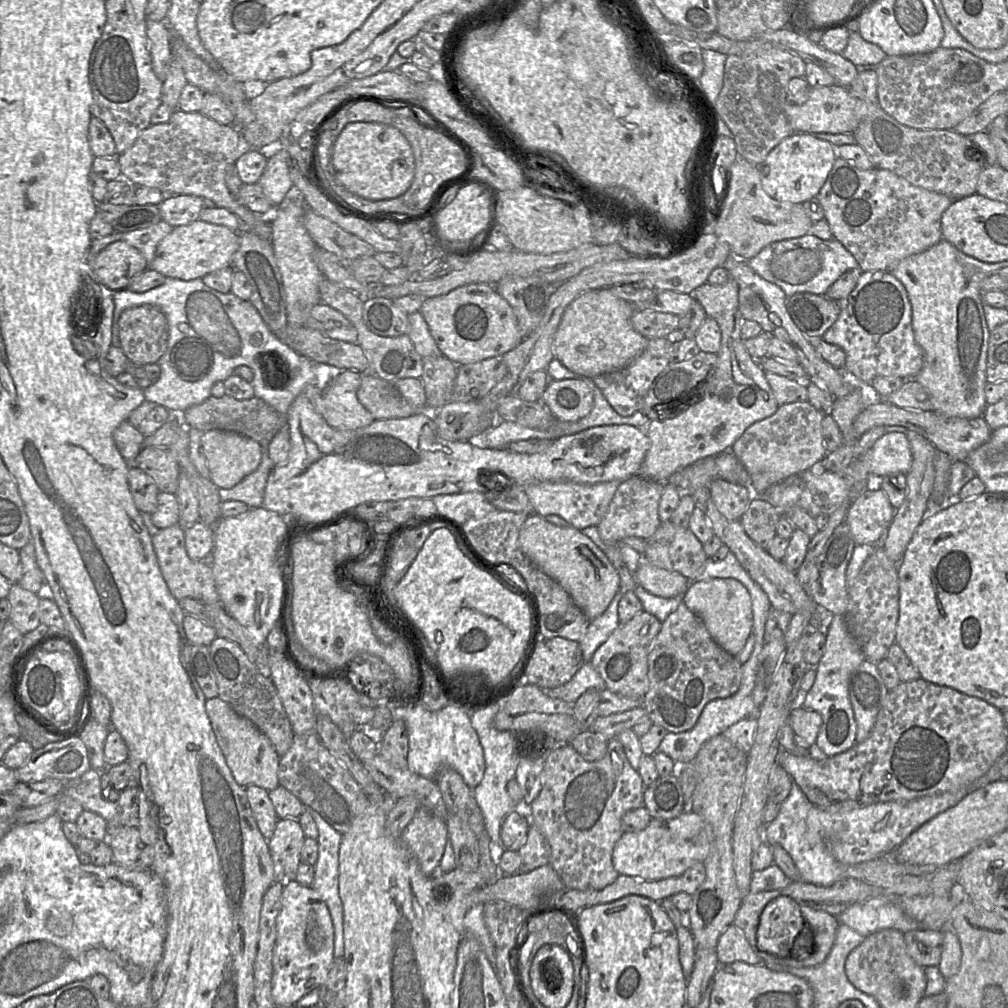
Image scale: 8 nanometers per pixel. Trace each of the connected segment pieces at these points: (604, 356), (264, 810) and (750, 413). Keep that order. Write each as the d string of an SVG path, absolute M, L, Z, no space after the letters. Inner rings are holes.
M610 288L581 293L567 306L562 315L552 343L554 359L578 376L590 379L622 369L646 348L649 341L632 326L631 317L636 310L632 303L617 297Z
M249 785L245 790L258 828L264 838L269 841L279 820L274 805L269 798L269 792L256 785Z
M732 279L723 285L704 283L690 293L704 308L707 317L715 319L721 330L721 346L717 353L716 370L706 385L703 399L684 413L671 419L651 420L645 427L650 441L638 475L660 483L668 482L677 471L694 462L728 451L734 442L752 424L772 416L779 405L765 378L765 371L746 350L741 338L743 317L738 304L738 285Z

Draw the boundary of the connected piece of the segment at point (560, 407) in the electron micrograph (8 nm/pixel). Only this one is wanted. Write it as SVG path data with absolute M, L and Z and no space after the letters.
M582 378L550 380L541 402L562 421L578 421L593 407L593 391Z

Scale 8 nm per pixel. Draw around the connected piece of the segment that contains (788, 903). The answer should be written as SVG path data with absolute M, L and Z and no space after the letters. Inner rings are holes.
M782 893L772 899L761 913L757 929L757 945L762 953L775 961L793 946L804 927L798 903Z

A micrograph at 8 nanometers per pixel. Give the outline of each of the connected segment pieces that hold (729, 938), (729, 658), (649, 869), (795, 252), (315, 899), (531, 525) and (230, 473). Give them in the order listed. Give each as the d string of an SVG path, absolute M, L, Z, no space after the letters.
M731 924L719 937L716 952L720 965L745 962L761 965L762 959L753 951L743 931Z
M683 602L662 622L659 633L649 645L647 665L649 690L642 698L642 707L653 724L672 733L692 729L707 703L733 695L742 680L742 664L713 640L702 619Z
M685 810L678 817L672 819L652 818L648 826L639 832L624 832L614 846L612 863L619 874L645 880L660 880L679 876L695 863L704 863L710 853L713 841L711 825L698 813Z
M810 234L773 242L745 261L763 279L780 287L787 297L798 292L825 295L843 273L859 268L854 256L835 238L822 240Z
M295 879L284 881L284 889L281 896L281 910L276 921L277 937L273 950L273 975L272 975L272 997L276 1006L294 1006L302 997L319 989L327 980L329 971L335 960L334 956L334 926L327 904L320 894L312 886L303 886Z
M536 513L528 515L519 533L522 552L545 574L558 582L589 620L604 613L620 590L617 569L606 554L581 530L560 527Z
M213 429L203 432L201 441L210 480L218 488L234 487L261 462L261 445L247 436Z

